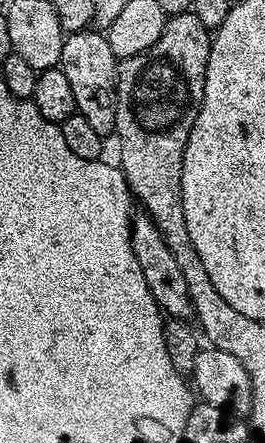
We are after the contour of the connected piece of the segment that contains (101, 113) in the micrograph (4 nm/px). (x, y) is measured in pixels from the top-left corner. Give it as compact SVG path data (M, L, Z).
M99 29L79 30L65 37L58 69L66 72L70 88L74 91L76 113L86 116L94 132L111 135L116 128L116 63L114 48Z

